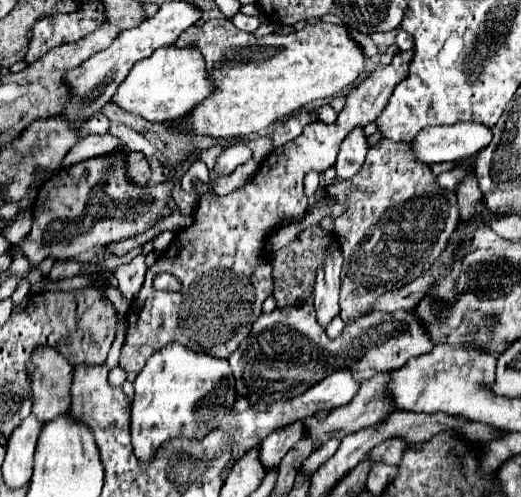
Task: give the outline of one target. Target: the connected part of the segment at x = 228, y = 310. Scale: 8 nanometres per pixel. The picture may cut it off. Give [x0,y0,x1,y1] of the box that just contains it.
[120,51,412,371]

